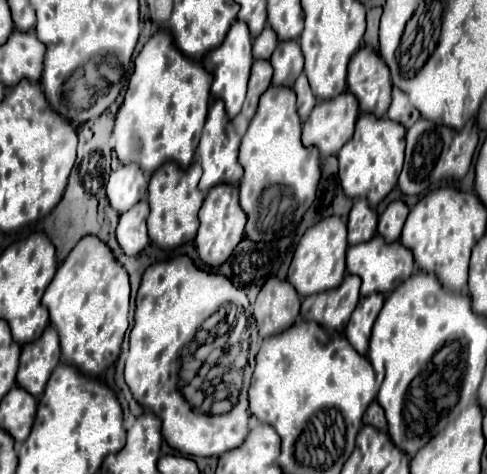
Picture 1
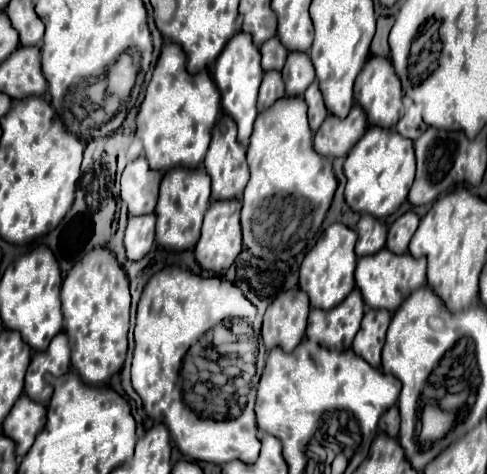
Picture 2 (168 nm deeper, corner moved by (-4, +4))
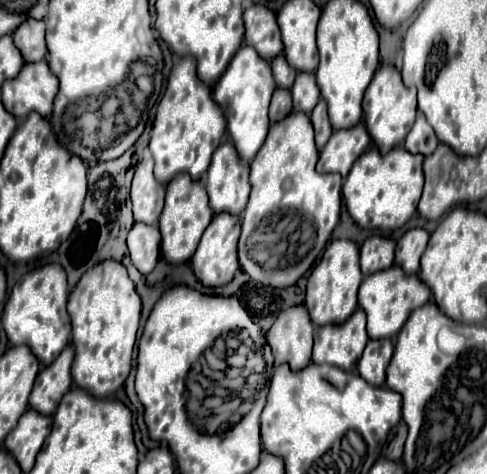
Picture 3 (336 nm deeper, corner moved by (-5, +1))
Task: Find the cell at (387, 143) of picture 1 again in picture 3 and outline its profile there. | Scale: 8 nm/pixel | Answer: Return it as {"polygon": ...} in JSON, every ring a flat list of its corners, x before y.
{"polygon":[[373,145,363,153,349,171,343,185,343,199,351,219,361,229,401,229,411,215,417,211,417,201,423,191,423,155,411,155,403,147,391,149,387,155,381,155]]}

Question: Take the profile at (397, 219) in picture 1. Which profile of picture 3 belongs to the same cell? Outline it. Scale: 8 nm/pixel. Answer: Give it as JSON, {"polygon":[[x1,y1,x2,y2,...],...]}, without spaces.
{"polygon":[[425,229,407,231,395,247,395,263,409,275,419,273,419,259,429,241,429,233]]}

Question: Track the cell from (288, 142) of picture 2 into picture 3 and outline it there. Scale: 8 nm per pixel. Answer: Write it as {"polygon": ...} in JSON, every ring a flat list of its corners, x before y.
{"polygon":[[291,113,279,123,273,123,269,135,251,161,251,197,241,215,243,231,241,231,241,257,239,263,243,271,247,271,255,281,271,287,291,287,295,285,321,257,327,241,335,225,339,223,341,213,341,187,343,179,337,173,317,173,315,165,319,159,319,151,313,141,313,125,305,113]]}

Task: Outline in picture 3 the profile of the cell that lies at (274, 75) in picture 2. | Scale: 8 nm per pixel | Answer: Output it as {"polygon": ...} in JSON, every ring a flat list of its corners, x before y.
{"polygon":[[275,89,273,99,271,99,271,107,269,107,269,119,271,119,271,123,277,123,277,121,285,119,291,113,293,113,291,93,287,89]]}

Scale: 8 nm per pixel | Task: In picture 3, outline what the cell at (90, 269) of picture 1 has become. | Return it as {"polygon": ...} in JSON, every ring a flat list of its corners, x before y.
{"polygon":[[103,261,89,269,67,301,73,323,73,381,97,399,107,399,123,387,131,371,131,353,141,319,141,299,127,269,117,261]]}

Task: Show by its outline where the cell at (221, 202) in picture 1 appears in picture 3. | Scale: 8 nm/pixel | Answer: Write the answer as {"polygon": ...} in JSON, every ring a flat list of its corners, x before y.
{"polygon":[[219,213,213,217,211,225,205,229,201,243,191,259,193,263,193,273,205,287,221,287,227,285,235,273,239,271,239,261,237,261,237,239,241,233,241,221,235,215,229,213]]}

